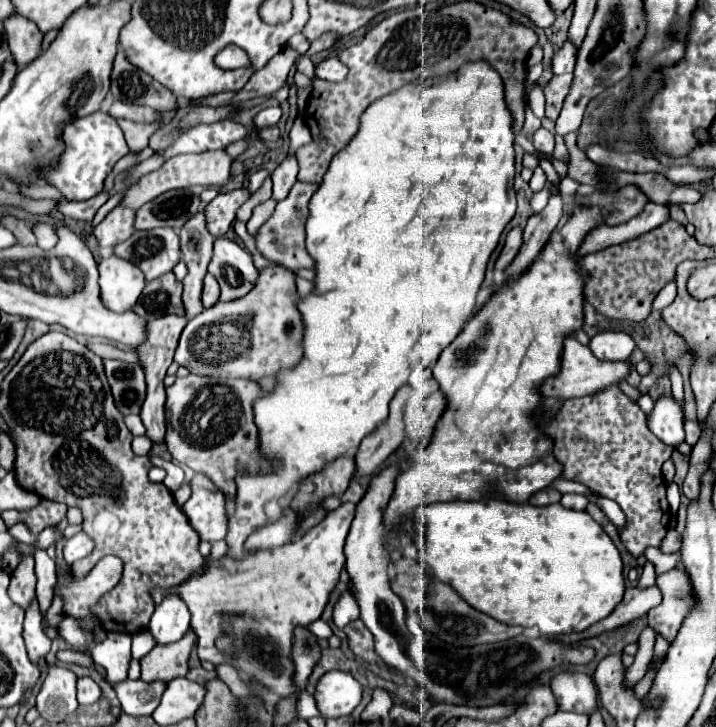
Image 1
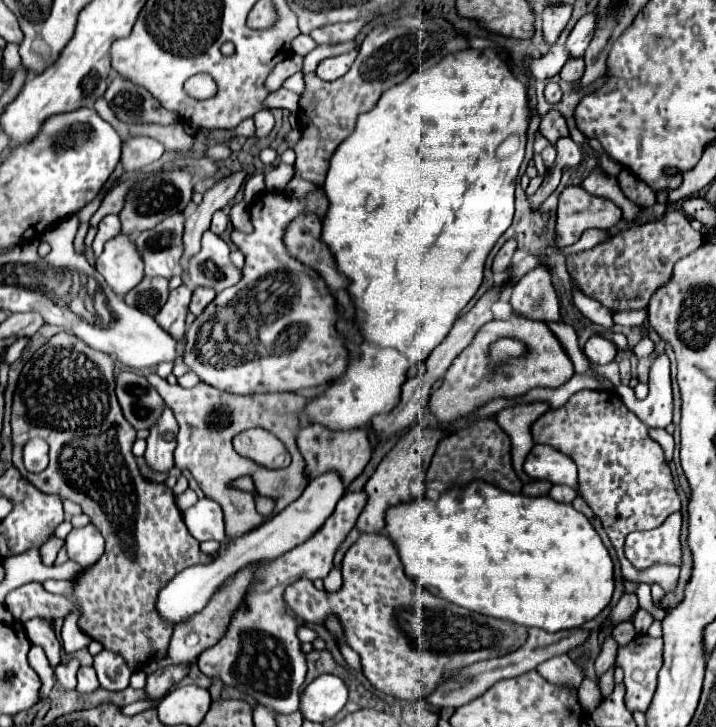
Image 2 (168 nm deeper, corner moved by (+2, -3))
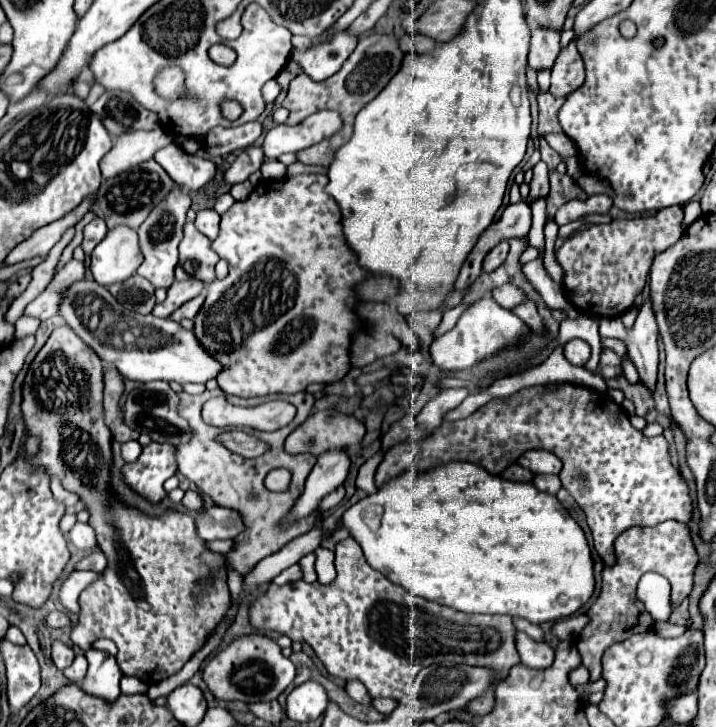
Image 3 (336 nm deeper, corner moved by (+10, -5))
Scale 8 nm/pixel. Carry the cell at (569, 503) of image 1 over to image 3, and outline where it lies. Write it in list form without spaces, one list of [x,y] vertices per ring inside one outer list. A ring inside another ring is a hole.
[[[538,475],[538,477],[534,477],[534,485],[542,493],[550,493],[550,495],[556,495],[562,487],[558,475]]]

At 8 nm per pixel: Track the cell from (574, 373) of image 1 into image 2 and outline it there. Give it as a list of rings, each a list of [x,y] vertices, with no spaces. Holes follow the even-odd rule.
[[[512,315],[506,321],[492,319],[474,335],[472,343],[452,361],[440,389],[432,391],[428,409],[438,419],[438,423],[446,425],[466,417],[472,409],[494,397],[516,397],[532,387],[558,387],[566,383],[572,375],[574,367],[546,323],[532,321],[520,315]],[[502,337],[514,337],[522,341],[526,345],[526,353],[516,359],[506,359],[498,367],[494,367],[490,363],[488,349],[496,339]]]

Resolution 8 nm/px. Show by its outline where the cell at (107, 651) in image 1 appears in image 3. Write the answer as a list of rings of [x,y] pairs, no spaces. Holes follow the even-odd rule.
[[[88,649],[84,655],[88,659],[88,673],[80,687],[86,689],[88,695],[114,701],[120,695],[120,679],[122,679],[122,671],[116,665],[116,659],[108,653],[94,649]]]

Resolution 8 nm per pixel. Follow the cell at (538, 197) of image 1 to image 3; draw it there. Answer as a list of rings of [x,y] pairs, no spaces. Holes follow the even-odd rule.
[[[506,283],[506,285],[500,285],[500,287],[492,289],[492,299],[506,309],[514,309],[526,299],[526,293],[520,287],[516,287],[512,283]]]

